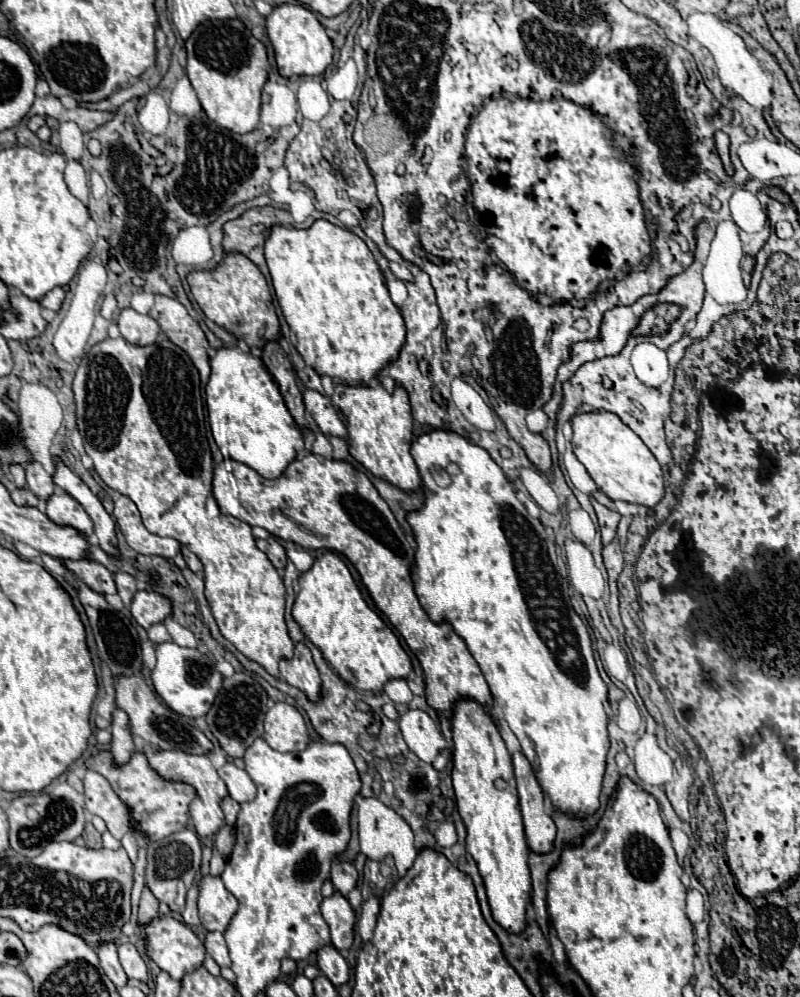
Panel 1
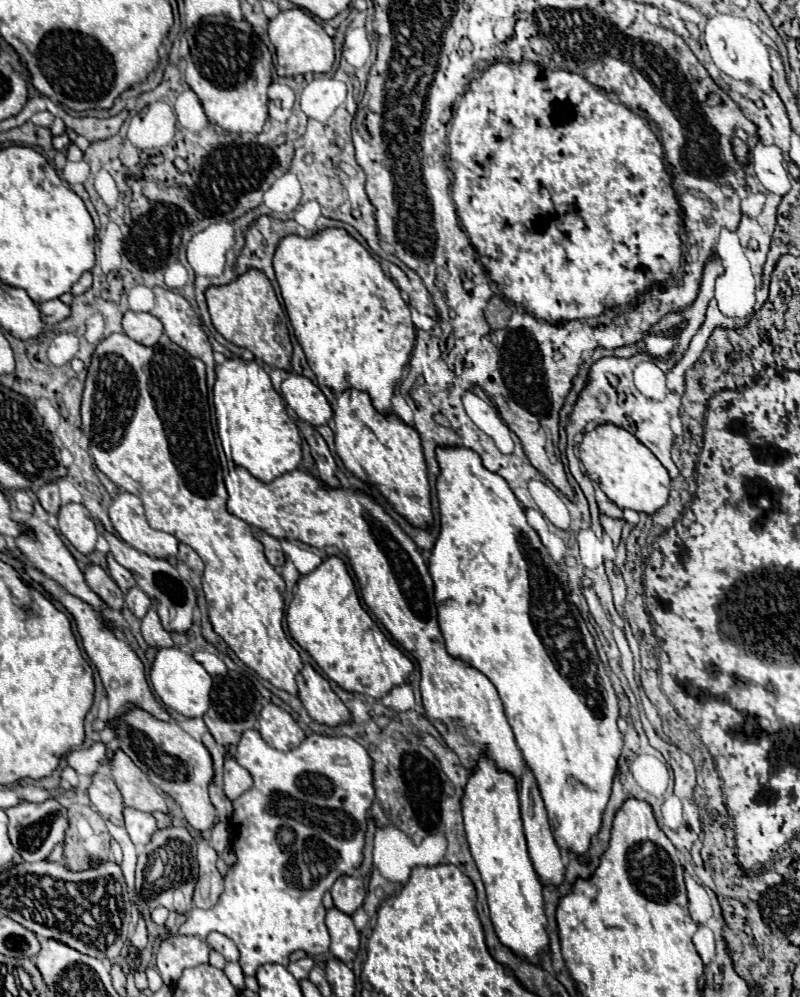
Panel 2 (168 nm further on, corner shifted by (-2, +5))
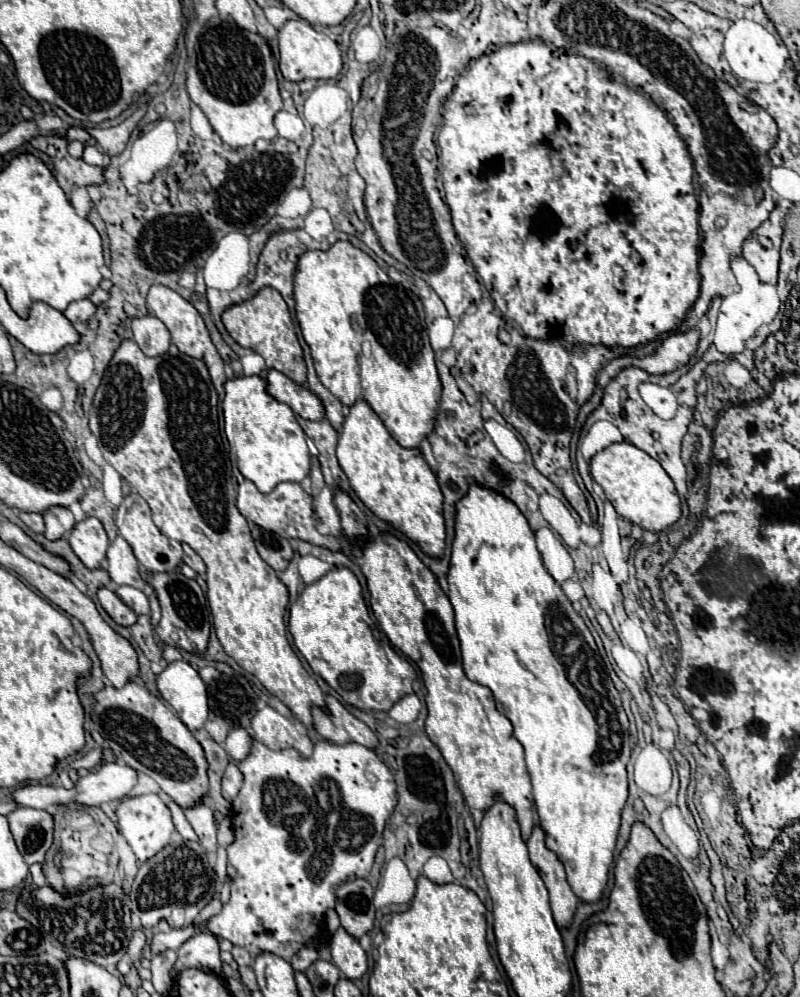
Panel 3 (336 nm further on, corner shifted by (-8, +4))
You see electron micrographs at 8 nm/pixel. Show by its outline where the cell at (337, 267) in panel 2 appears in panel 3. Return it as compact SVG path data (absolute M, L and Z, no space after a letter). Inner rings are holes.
M338 241L328 251L306 251L300 257L298 271L294 275L294 301L296 317L322 385L348 407L352 407L358 399L366 401L400 447L420 449L422 439L436 427L442 395L442 383L436 371L434 351L428 341L426 317L420 299L406 293L402 285L394 283L364 251L352 247L348 241Z

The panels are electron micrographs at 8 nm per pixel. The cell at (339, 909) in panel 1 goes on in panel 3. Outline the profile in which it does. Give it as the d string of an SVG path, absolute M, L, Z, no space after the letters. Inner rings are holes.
M342 927L330 937L330 949L332 949L334 965L344 973L346 979L354 981L366 973L368 961L366 961L364 949Z

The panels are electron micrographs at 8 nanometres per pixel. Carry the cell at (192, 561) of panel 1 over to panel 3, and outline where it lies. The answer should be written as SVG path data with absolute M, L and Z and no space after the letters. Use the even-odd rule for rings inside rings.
M182 545L184 547L184 563L188 565L188 567L192 567L198 575L204 575L206 573L206 565L204 565L204 561L200 559L200 555L190 547L190 545Z

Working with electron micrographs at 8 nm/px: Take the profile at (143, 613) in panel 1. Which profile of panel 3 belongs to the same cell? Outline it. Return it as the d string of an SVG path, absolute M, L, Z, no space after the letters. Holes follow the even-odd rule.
M118 587L116 595L136 613L136 615L148 615L150 613L150 605L148 605L148 597L144 595L144 591L134 589L134 587Z

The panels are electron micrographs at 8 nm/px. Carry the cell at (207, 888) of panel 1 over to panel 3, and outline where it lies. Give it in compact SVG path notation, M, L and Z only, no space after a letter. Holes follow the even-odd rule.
M202 797L200 801L196 801L196 805L184 809L184 813L186 813L186 819L190 821L192 829L200 837L200 845L208 853L214 853L218 849L218 845L216 845L216 819L214 819L214 811L210 807L210 799Z

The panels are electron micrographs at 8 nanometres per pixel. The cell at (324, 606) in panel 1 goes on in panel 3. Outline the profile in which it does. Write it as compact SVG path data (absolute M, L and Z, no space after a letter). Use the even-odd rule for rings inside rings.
M336 567L328 571L322 579L318 579L312 585L306 585L306 589L300 593L298 601L290 607L290 619L288 619L288 631L294 639L294 645L304 655L308 665L316 675L320 675L346 703L354 705L360 711L390 711L396 701L400 701L404 695L412 693L412 683L416 679L414 667L400 657L382 637L382 633L376 629L370 611L366 607L360 581L356 575L346 567Z

